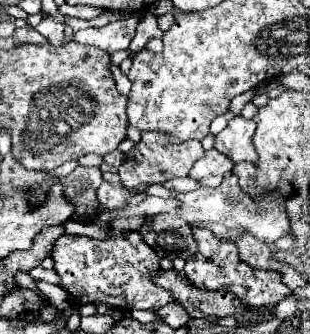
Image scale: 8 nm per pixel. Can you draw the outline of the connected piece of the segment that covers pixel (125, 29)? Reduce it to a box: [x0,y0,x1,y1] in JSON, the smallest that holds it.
[64,17,138,53]

